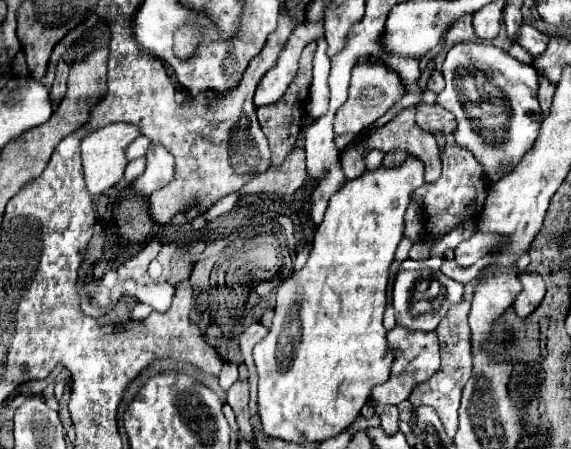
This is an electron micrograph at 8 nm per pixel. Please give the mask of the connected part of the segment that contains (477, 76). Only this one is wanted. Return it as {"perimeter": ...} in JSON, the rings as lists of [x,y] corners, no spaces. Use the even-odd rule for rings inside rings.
{"perimeter":[[[459,43],[451,47],[445,57],[443,77],[447,87],[437,97],[437,103],[457,119],[453,131],[455,143],[477,157],[493,187],[501,179],[501,167],[511,165],[513,171],[521,163],[525,153],[533,147],[545,119],[537,101],[537,71],[495,45]],[[497,109],[501,113],[501,129],[499,125],[483,125],[483,121],[493,119]]]}

